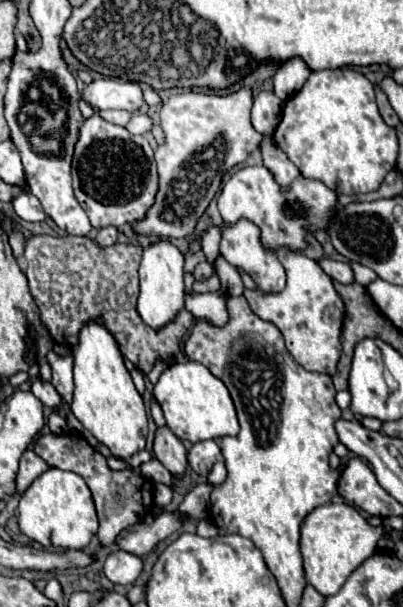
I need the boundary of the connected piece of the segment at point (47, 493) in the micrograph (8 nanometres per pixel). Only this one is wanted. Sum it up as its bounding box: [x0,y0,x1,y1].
[18,468,98,550]

